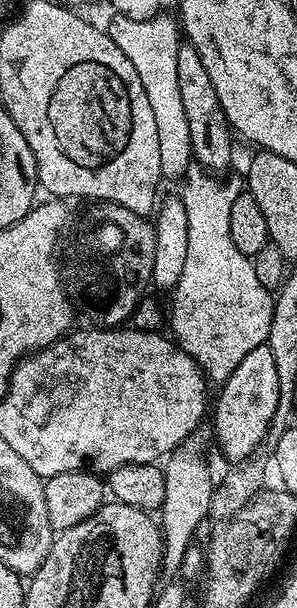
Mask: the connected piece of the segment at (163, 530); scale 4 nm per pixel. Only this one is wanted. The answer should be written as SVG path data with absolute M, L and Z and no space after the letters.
M200 429L193 431L190 438L167 456L162 467L166 481L166 497L158 515L158 522L160 533L164 536L162 571L165 576L170 575L168 577L181 574L183 557L194 543L192 538L195 537L200 522L204 523L208 518L214 477L212 479L212 471L208 468L207 461L200 456L200 450L208 443L207 437L202 432L203 430Z

